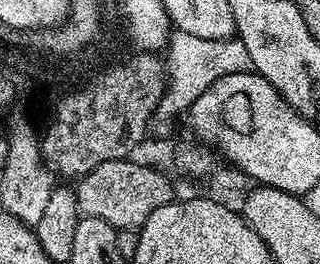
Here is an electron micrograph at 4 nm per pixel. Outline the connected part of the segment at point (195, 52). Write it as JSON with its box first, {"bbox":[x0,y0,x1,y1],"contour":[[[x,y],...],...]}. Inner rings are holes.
{"bbox":[148,29,253,138],"contour":[[[173,29],[166,46],[167,84],[161,100],[153,110],[149,120],[148,131],[157,138],[173,137],[172,130],[176,120],[190,109],[199,96],[207,88],[224,76],[249,73],[253,66],[248,48],[237,38],[228,41],[203,40],[198,36],[189,35],[183,30]]]}

